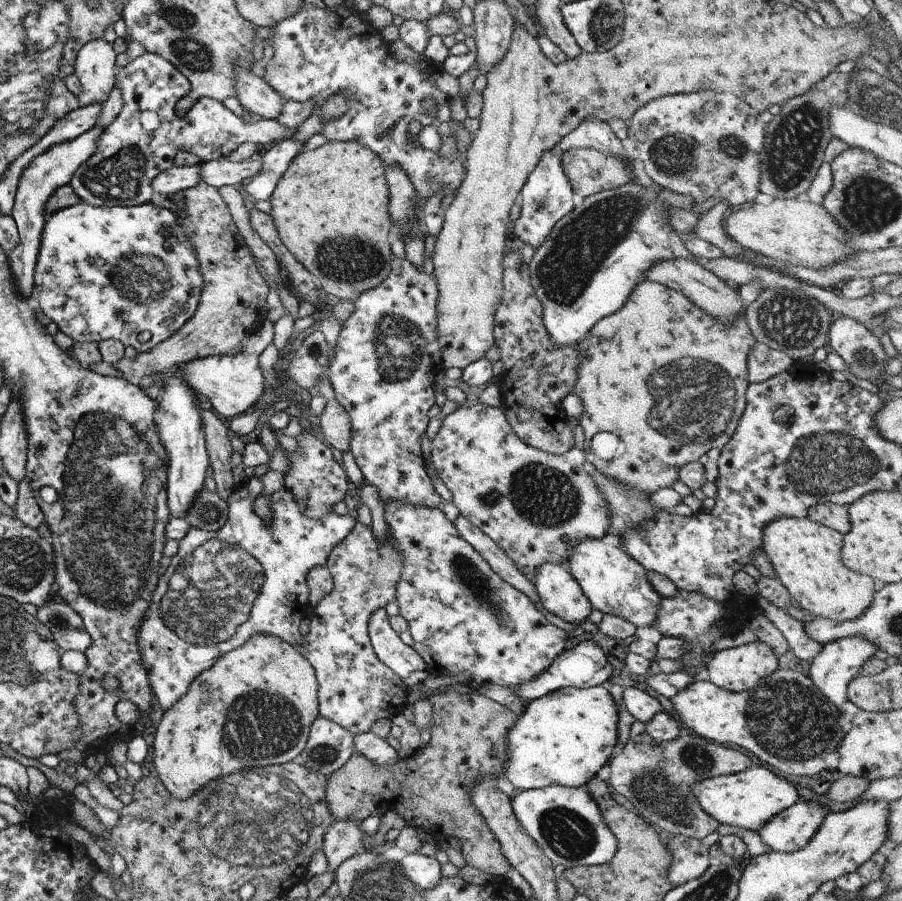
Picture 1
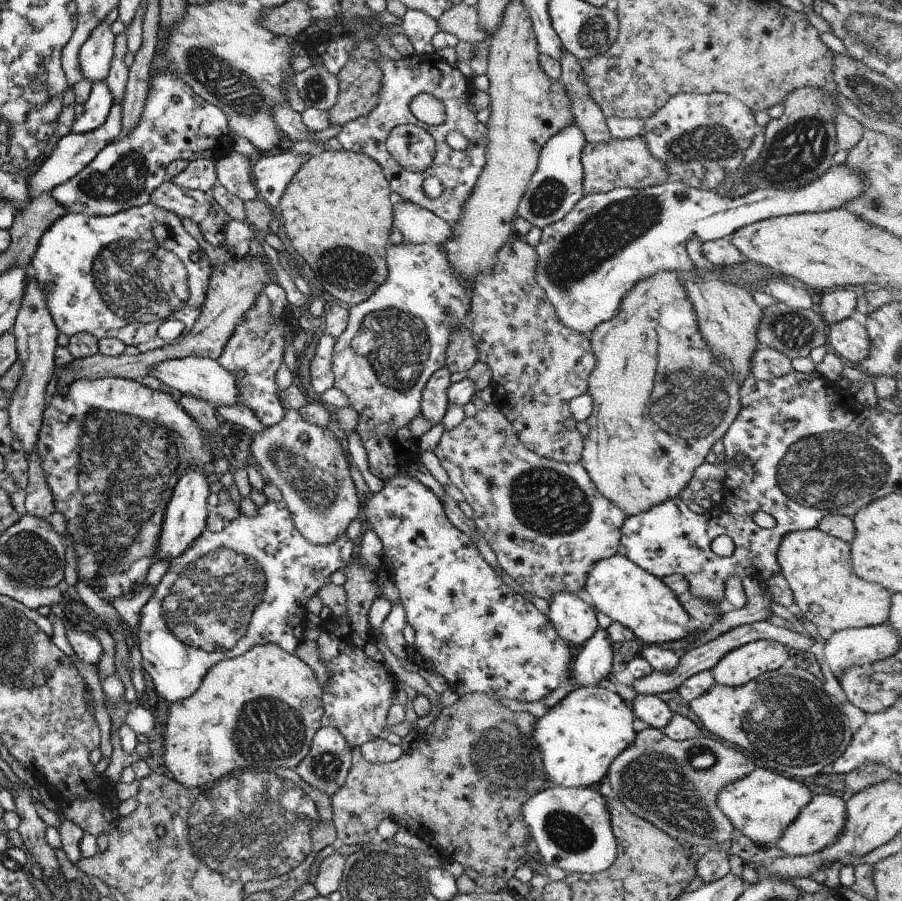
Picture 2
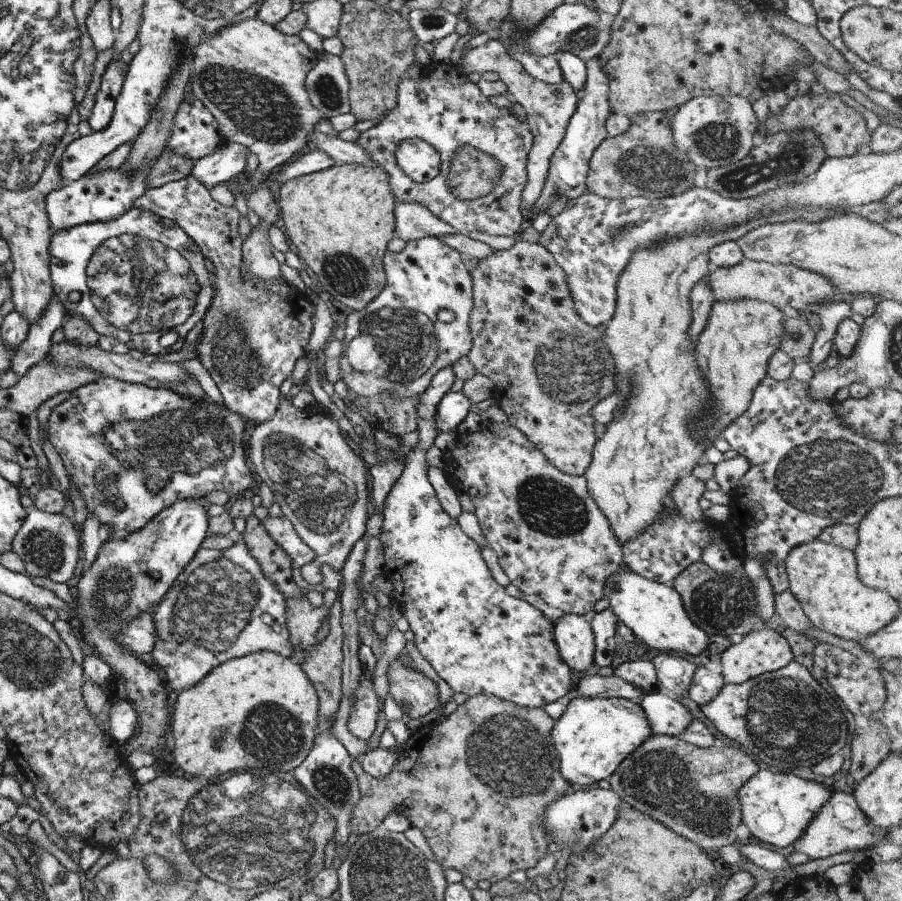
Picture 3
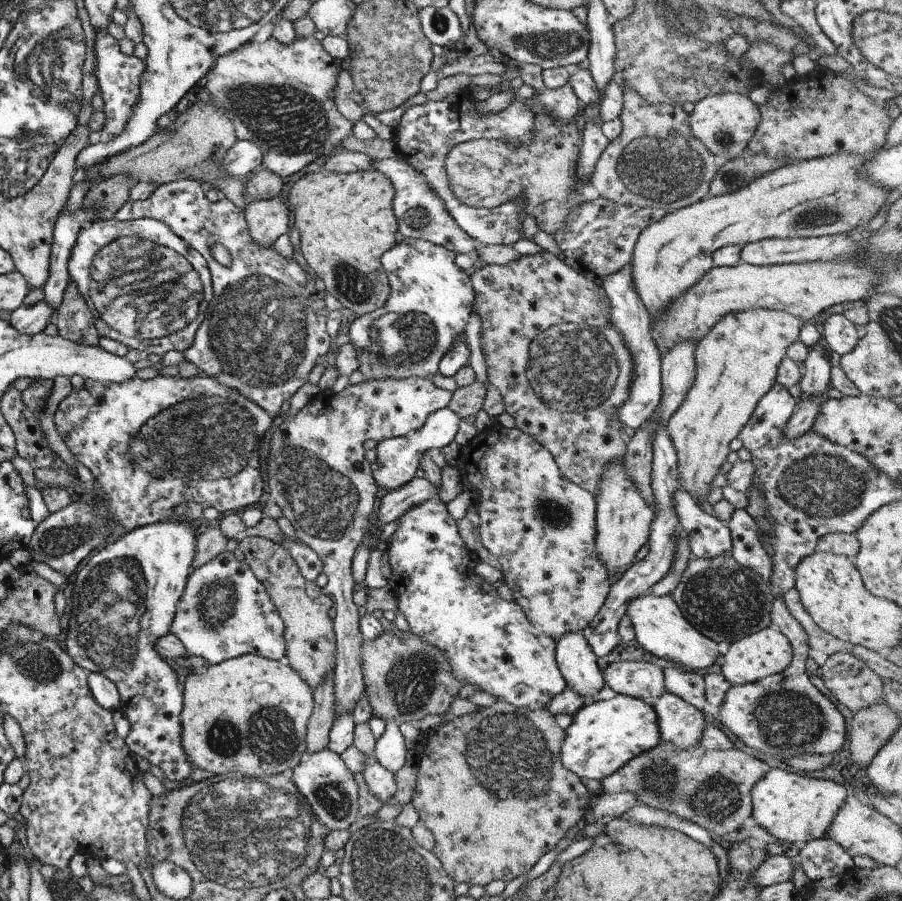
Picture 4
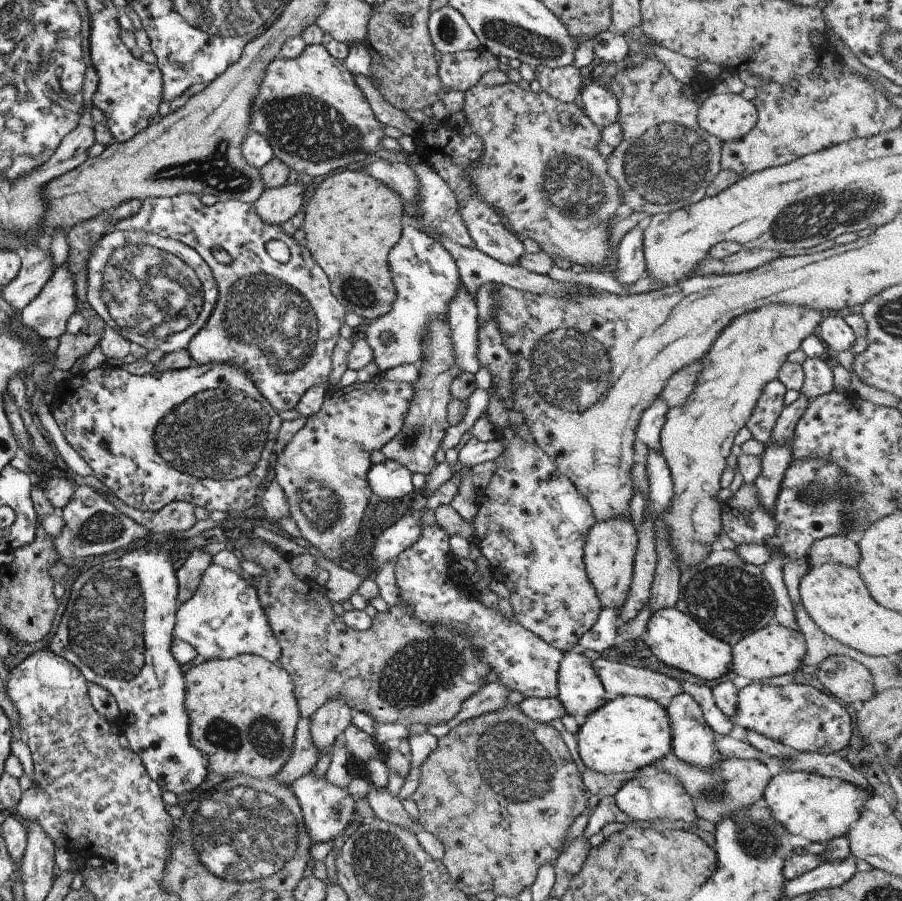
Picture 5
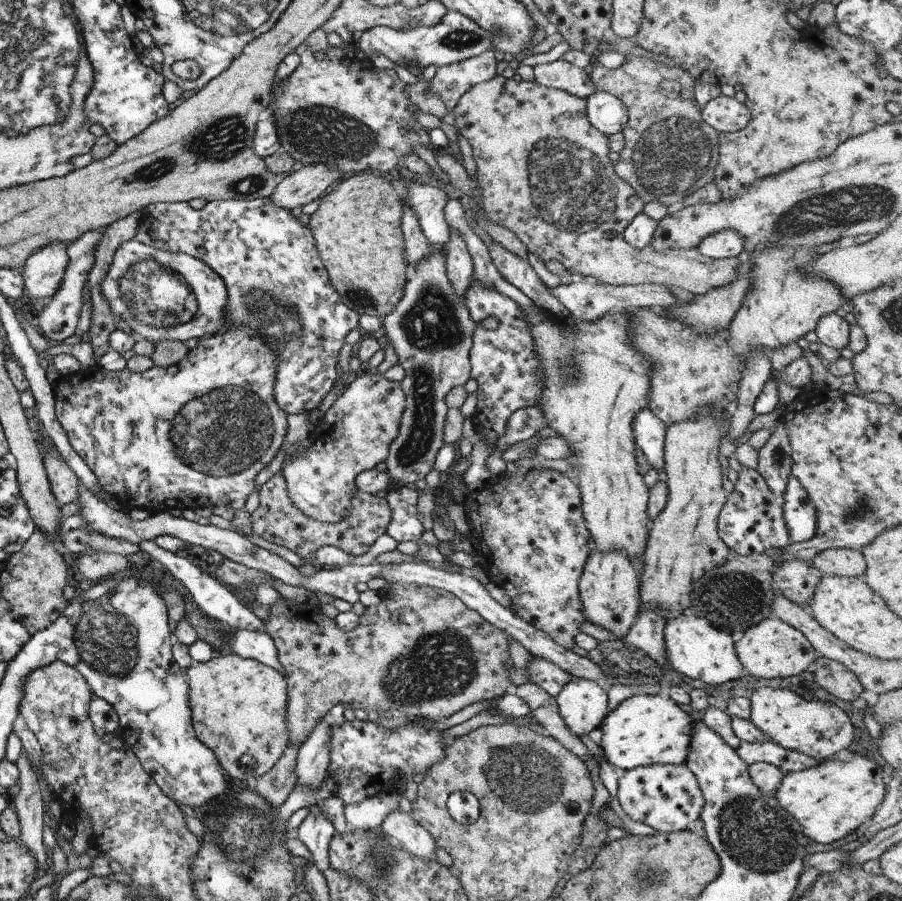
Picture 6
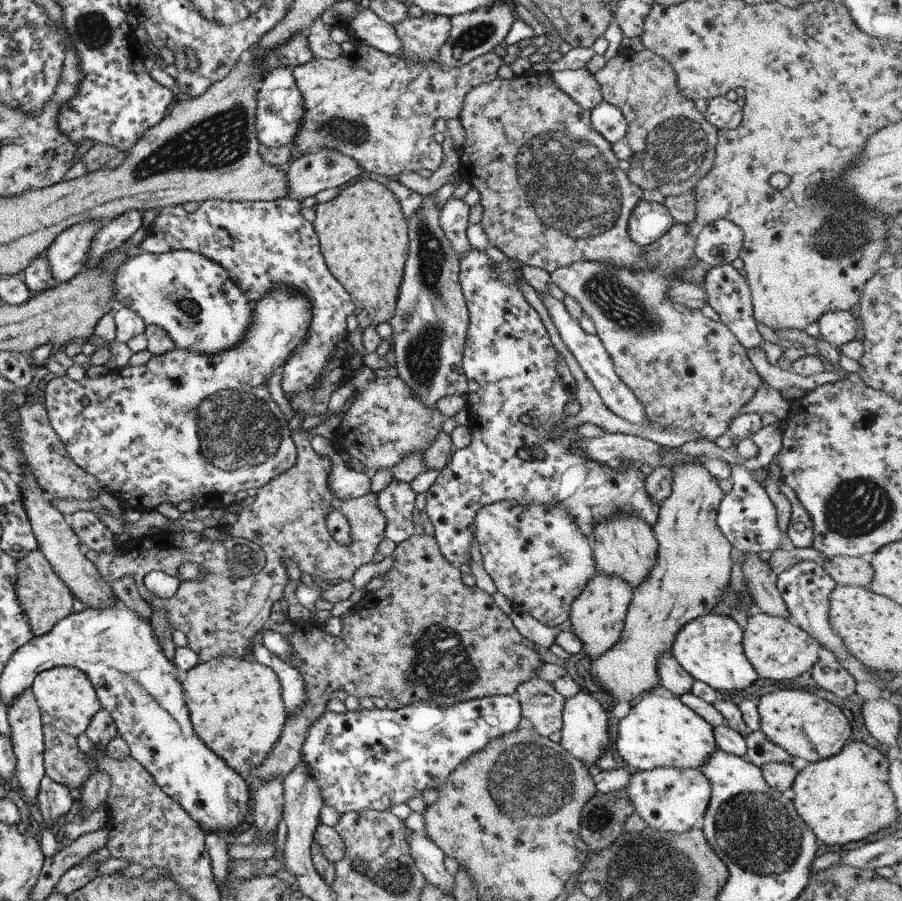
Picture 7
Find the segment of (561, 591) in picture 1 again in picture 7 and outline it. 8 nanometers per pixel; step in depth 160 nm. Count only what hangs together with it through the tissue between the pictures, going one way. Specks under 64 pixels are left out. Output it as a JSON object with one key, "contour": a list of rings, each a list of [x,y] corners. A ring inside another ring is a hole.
{"contour":[[[579,691],[571,698],[565,699],[561,713],[560,745],[583,764],[595,765],[598,758],[610,746],[607,732],[609,715],[589,693],[585,694]]]}

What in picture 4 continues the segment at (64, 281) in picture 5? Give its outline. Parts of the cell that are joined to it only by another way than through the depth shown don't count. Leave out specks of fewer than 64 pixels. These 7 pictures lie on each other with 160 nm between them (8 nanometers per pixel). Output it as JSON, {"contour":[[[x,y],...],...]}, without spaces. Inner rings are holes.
{"contour":[[[42,299],[31,305],[19,305],[10,312],[8,322],[21,334],[34,335],[50,323],[53,313],[54,310]]]}

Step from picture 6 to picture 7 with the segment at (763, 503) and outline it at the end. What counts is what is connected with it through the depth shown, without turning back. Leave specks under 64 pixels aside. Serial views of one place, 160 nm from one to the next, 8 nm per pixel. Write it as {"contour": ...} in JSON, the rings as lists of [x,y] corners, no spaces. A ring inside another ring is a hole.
{"contour":[[[730,264],[708,267],[701,285],[706,294],[706,303],[719,315],[721,323],[735,335],[735,338],[744,346],[745,350],[758,347],[758,344],[763,340],[755,327],[756,320],[752,315],[748,284],[739,275],[739,272]],[[731,465],[731,490],[723,495],[716,510],[716,523],[721,534],[732,546],[732,550],[742,553],[782,551],[790,547],[787,534],[777,528],[774,506],[764,491],[759,475],[751,474],[743,466]],[[809,561],[797,562],[776,576],[776,587],[782,601],[785,603],[788,616],[801,630],[804,630],[812,639],[815,639],[821,653],[835,659],[853,678],[855,682],[871,682],[881,691],[885,689],[886,682],[882,681],[873,671],[862,665],[844,647],[841,638],[828,621],[829,595],[836,582],[822,569],[821,564]]]}

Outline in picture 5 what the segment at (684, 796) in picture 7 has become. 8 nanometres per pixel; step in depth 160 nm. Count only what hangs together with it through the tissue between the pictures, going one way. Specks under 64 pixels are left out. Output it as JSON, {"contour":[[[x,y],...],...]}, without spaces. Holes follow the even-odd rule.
{"contour":[[[658,771],[653,776],[634,776],[626,780],[614,794],[616,807],[633,821],[647,820],[657,826],[691,825],[696,820],[693,799],[683,786],[667,771]]]}

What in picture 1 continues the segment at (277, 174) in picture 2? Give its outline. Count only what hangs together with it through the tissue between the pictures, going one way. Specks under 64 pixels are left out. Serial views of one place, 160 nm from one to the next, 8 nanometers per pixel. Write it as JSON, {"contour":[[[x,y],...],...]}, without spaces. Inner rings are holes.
{"contour":[[[223,157],[216,161],[200,162],[199,166],[200,180],[213,188],[222,186],[240,187],[243,182],[247,182],[252,176],[259,174],[262,168],[256,157],[240,163],[231,162]]]}

